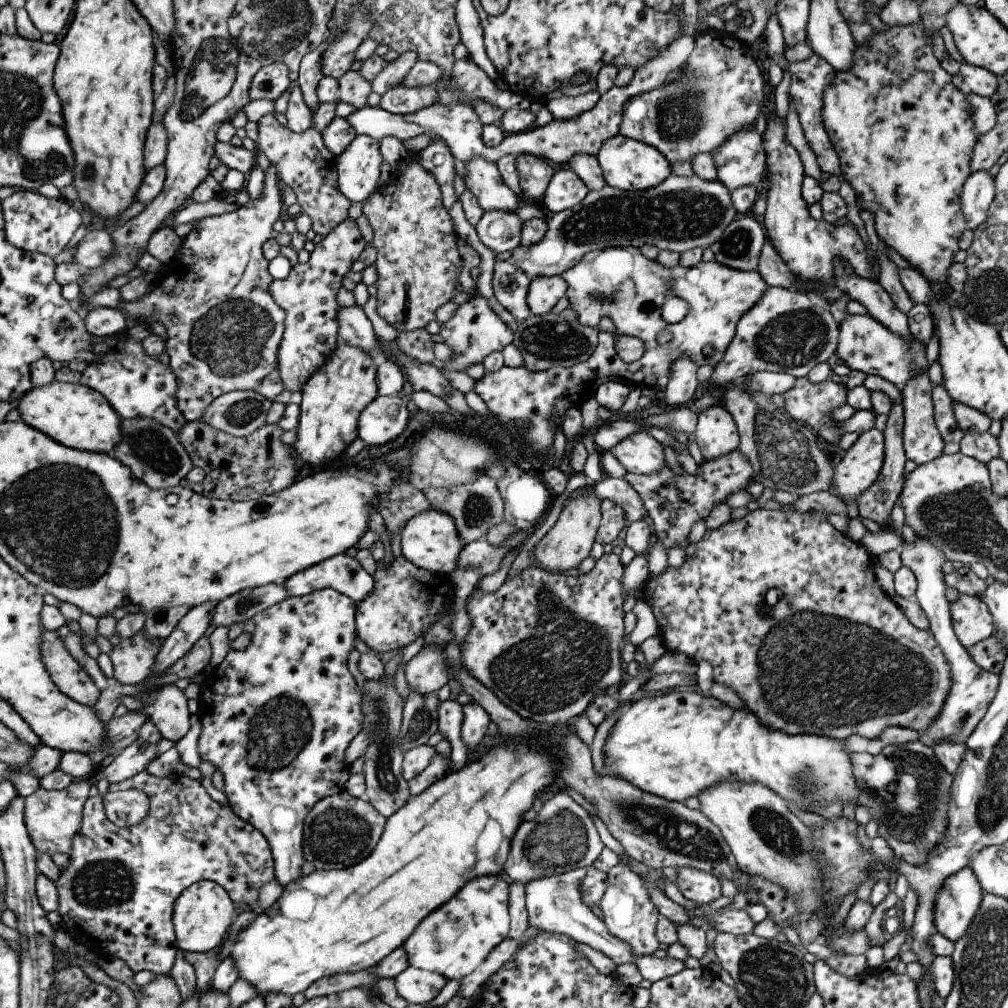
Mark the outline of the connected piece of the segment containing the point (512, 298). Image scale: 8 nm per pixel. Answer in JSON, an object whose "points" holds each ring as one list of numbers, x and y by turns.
{"points":[[496,261,492,272,492,286,498,302,519,322,531,315,527,303,530,277,517,269,513,262]]}

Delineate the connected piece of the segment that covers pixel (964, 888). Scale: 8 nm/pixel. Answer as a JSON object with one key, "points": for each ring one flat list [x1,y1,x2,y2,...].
{"points":[[966,865,946,878,937,890,933,906,937,931,956,942,971,925,983,896,983,888,972,867]]}

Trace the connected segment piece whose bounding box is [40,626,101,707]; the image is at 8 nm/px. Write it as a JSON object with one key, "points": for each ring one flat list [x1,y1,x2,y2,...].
{"points":[[41,630,41,659,57,689,73,701,93,707,101,691,94,685,91,677,74,659,58,631]]}

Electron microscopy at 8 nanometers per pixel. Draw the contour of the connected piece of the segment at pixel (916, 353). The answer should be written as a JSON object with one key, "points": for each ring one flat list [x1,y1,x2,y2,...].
{"points":[[846,312,839,324,839,343,835,350,838,363,851,370,860,370,867,375,876,375,898,387,905,385,910,378,930,367,926,361,926,346,914,336,910,341,890,332,883,324,874,320,868,313,851,315]]}

